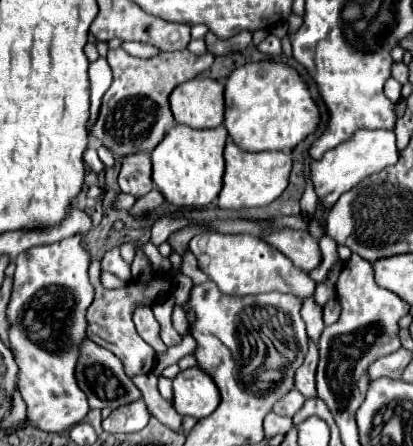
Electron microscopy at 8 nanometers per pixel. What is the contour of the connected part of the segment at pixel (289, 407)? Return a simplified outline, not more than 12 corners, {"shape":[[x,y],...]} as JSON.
{"shape":[[298,389],[284,395],[274,413],[294,417],[304,405],[304,397]]}

